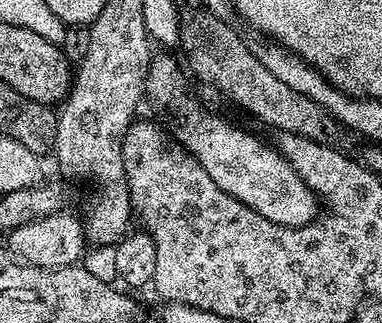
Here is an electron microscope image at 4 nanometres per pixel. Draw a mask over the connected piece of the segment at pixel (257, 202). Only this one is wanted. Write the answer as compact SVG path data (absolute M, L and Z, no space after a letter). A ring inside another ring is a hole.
M153 55L144 74L144 91L149 101L152 99L158 107L165 108L180 123L178 140L184 151L200 163L202 170L206 170L206 174L210 174L210 178L214 178L214 183L222 186L226 194L238 198L238 202L250 206L250 210L262 214L262 218L270 218L270 222L287 228L301 228L316 219L318 197L308 189L290 162L286 162L271 143L262 144L256 137L220 117L211 116L192 97L188 90L189 77L182 64L181 68L172 56Z

